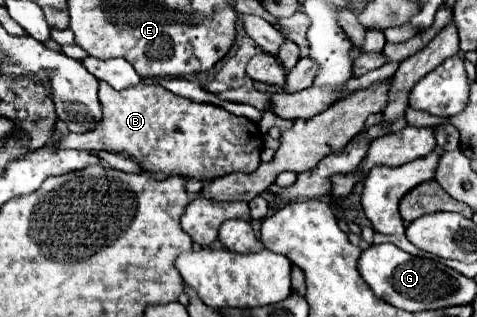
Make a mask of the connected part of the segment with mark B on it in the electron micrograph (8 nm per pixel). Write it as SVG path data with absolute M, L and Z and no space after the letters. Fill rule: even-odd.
M100 82L98 98L102 100L102 124L88 134L66 134L58 142L54 142L52 150L108 150L108 152L126 152L136 162L140 162L142 170L154 174L154 178L168 176L188 176L188 178L218 178L232 172L254 172L260 164L262 152L262 134L258 126L246 118L234 116L224 108L212 104L194 104L190 100L182 100L174 96L170 90L160 84L138 84L124 90L114 90L110 84Z

